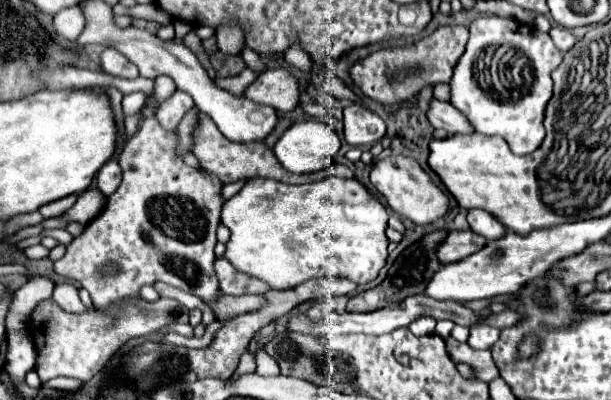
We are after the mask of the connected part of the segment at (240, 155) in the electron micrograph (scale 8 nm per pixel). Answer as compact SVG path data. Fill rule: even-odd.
M200 114L200 124L194 132L194 156L200 160L200 166L212 174L216 174L220 178L220 182L228 184L228 182L236 182L236 180L244 180L244 178L254 178L254 176L262 176L262 178L274 178L278 182L284 184L304 184L304 182L316 182L322 180L330 174L336 176L344 176L344 178L352 178L352 170L344 164L332 164L326 166L320 172L312 172L312 174L292 174L292 172L284 172L284 168L280 166L280 162L274 158L272 150L266 148L264 142L250 142L250 144L234 144L228 138L224 138L224 134L216 128L216 124L212 122L210 116Z

